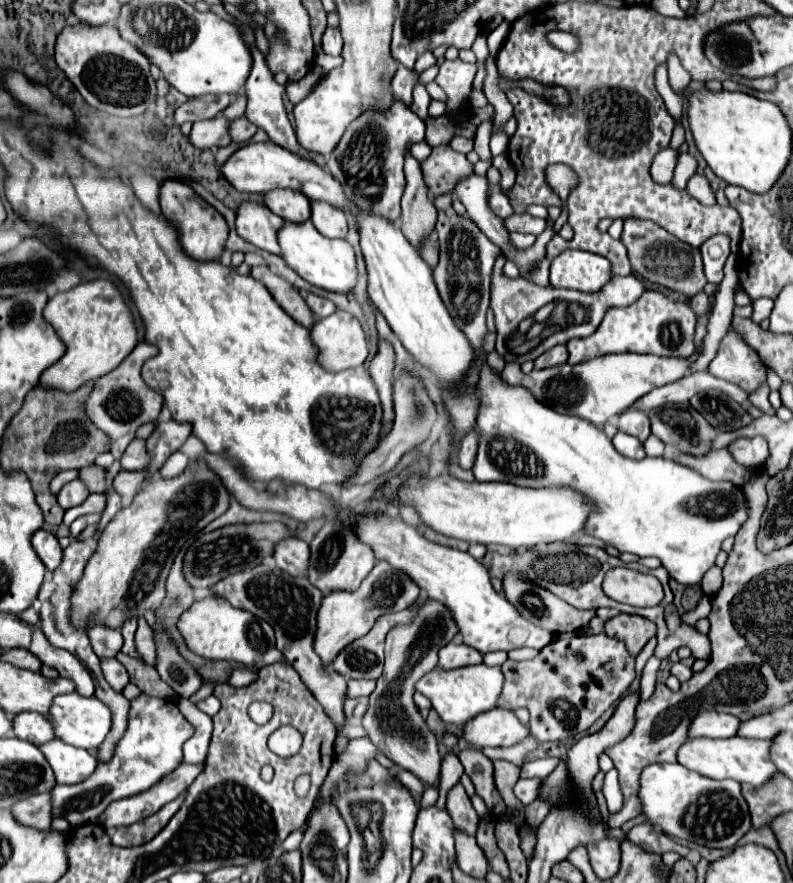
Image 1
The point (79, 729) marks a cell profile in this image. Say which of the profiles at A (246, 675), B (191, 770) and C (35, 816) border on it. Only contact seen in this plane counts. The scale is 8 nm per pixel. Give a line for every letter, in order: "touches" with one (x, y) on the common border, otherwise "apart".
A: apart
B: apart
C: apart

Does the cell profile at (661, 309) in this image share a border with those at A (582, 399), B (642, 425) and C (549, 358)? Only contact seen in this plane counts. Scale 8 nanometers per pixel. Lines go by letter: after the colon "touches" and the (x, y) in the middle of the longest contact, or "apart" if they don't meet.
A: touches (643, 353)
B: apart
C: touches (567, 352)

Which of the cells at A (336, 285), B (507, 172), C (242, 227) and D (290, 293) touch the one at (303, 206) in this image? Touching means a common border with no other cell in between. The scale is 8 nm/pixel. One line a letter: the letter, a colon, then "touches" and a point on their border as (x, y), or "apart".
A: touches (297, 222)
B: apart
C: touches (273, 211)
D: apart

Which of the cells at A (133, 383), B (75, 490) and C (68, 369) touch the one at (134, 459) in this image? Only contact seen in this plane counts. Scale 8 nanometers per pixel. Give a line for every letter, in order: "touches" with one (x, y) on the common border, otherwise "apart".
A: touches (126, 447)
B: apart
C: apart

